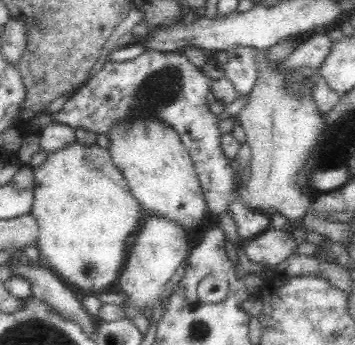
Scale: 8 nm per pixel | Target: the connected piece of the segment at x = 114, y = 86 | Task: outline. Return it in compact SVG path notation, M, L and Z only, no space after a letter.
M145 50L141 55L132 60L116 62L108 59L104 67L91 78L85 80L70 97L67 99L63 107L56 113L48 114L45 110L36 113L32 119L28 121L28 129L30 133L38 134L44 126L53 123L65 123L72 129L86 128L88 131L94 131L97 134L105 134L111 130L114 124L117 124L122 118L138 117L141 115L156 116L160 122L166 122L172 126L176 133L180 136L184 147L189 151L191 160L193 161L196 173L204 191L204 198L210 215L214 217L220 216L222 213L230 210L232 218L238 227L238 234L244 240L252 240L260 233L263 233L270 226L271 219L269 214L257 213L248 210L242 198L240 198L240 190L233 194L237 175L236 169L231 168L229 159L224 155L221 146L221 133L218 128L218 117L210 112L210 84L211 80L206 77L201 68L196 67L186 57L182 57L179 52L162 52Z

